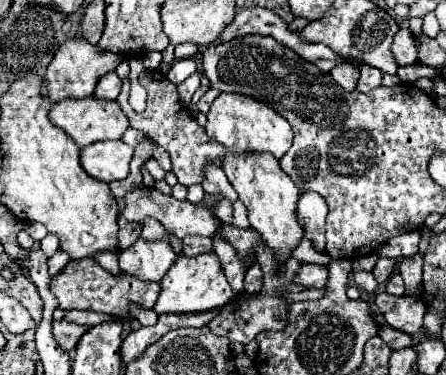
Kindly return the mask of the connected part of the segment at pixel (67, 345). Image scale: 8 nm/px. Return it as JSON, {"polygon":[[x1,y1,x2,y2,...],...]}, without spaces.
{"polygon":[[53,321,53,337,57,341,57,345,71,353,79,341,79,337,87,331,87,327,83,325,75,325,75,323,67,323,67,321]]}

